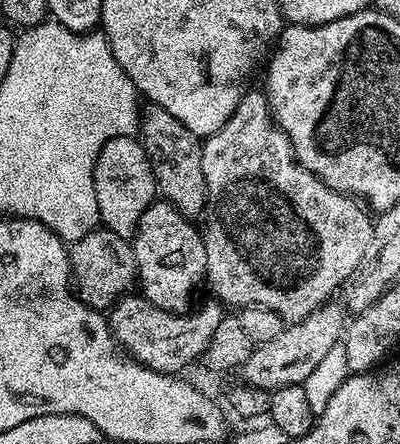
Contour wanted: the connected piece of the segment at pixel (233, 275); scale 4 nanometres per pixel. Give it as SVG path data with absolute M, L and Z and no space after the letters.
M247 91L242 96L242 102L236 107L236 111L228 119L228 123L224 127L220 127L220 131L216 131L211 137L202 141L202 158L204 159L204 183L206 184L206 207L204 210L206 226L203 224L200 232L206 252L205 280L208 285L210 281L210 289L215 293L211 294L227 306L230 304L238 305L237 307L247 305L268 307L272 311L276 311L276 315L280 315L283 322L286 323L304 319L308 315L312 315L312 311L316 311L321 305L327 304L333 298L330 296L333 293L335 296L341 290L348 275L352 275L352 271L356 271L356 263L360 263L360 259L372 239L374 221L372 217L369 217L371 214L368 212L367 206L361 200L351 197L349 193L337 193L316 175L312 175L312 171L308 171L294 160L290 140L286 137L285 131L275 125L273 117L270 116L270 109L266 106L266 94L262 91L258 91L258 93Z

